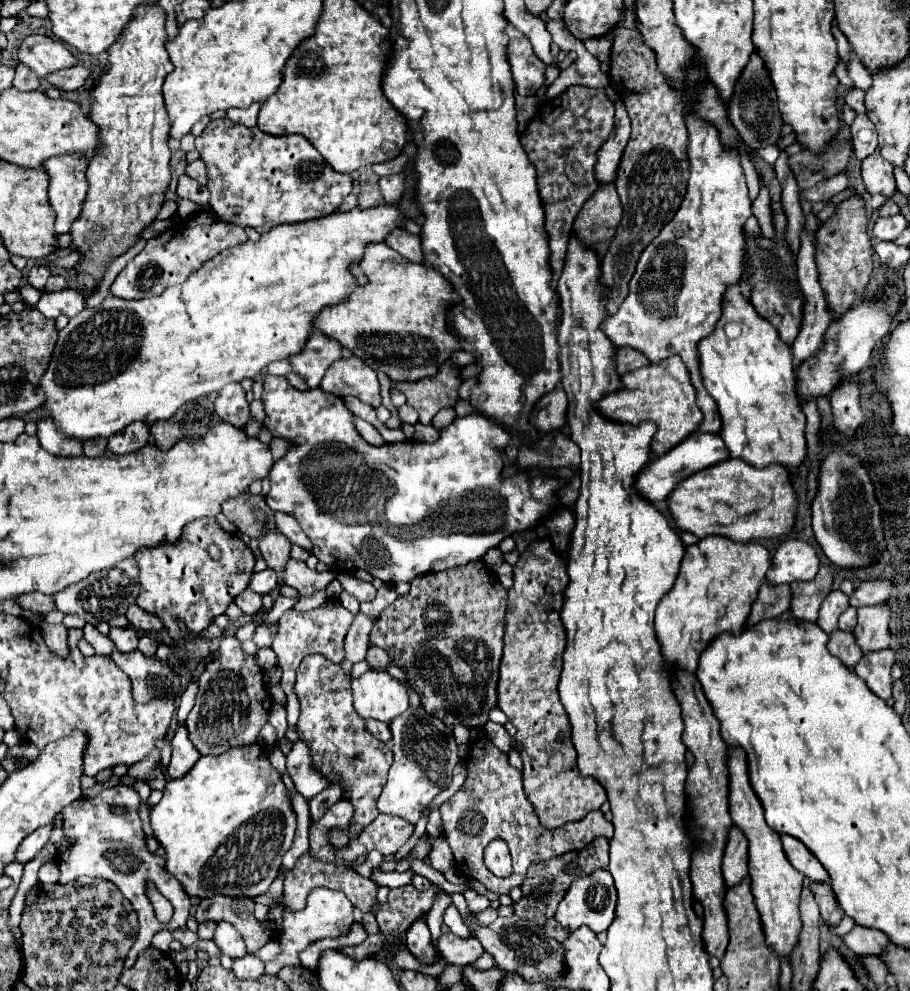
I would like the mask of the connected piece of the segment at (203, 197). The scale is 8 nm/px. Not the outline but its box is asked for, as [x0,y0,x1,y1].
[177,174,209,204]

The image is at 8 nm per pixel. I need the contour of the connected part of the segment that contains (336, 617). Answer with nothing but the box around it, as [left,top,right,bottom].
[271,600,353,726]

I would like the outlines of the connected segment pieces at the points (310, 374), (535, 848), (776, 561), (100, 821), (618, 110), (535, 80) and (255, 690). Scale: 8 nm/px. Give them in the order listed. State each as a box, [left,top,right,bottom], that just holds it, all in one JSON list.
[[289,330,343,390],[439,744,613,894],[767,538,819,584],[55,784,191,968],[595,98,631,182],[505,24,547,96],[187,636,271,756]]

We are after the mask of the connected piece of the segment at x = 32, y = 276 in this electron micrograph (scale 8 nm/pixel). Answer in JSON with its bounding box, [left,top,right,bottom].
[27,264,51,290]

